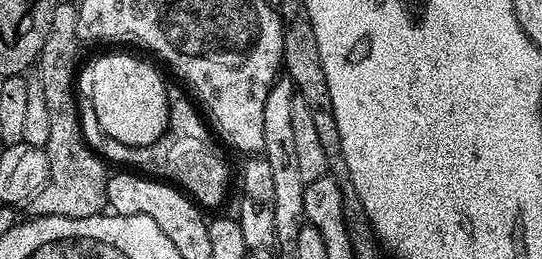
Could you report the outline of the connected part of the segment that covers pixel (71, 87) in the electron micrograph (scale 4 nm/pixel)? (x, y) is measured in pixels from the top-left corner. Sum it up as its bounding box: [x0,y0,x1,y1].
[29,31,108,219]

